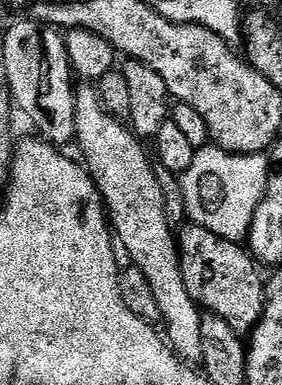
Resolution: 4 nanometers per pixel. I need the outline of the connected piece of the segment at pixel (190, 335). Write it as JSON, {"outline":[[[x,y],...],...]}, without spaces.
{"outline":[[[89,84],[78,85],[75,90],[75,132],[75,146],[81,149],[83,165],[101,193],[116,241],[126,248],[132,265],[151,283],[159,304],[164,337],[174,354],[186,363],[200,363],[203,358],[203,311],[191,292],[187,292],[187,284],[183,284],[181,252],[177,249],[174,227],[167,220],[163,188],[159,188],[153,171],[150,151],[148,154],[141,147],[144,146],[142,139],[122,119],[111,117],[103,108],[96,89]]]}

